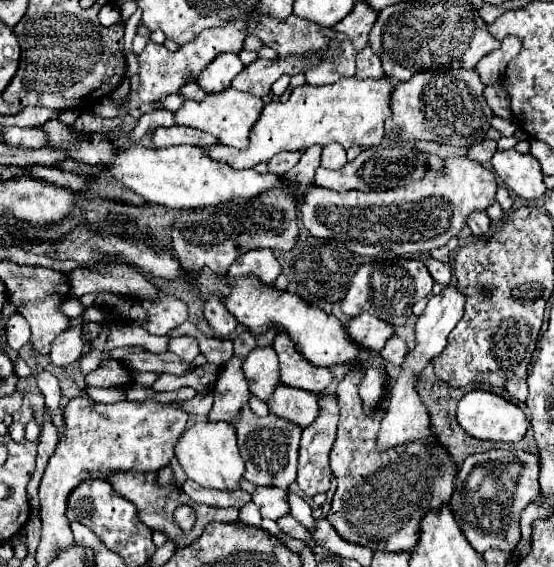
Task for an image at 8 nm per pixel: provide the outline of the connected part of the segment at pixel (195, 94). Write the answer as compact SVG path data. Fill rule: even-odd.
M188 82L183 87L181 87L177 93L184 96L188 100L196 101L201 101L208 95L198 86L197 83L194 82Z

